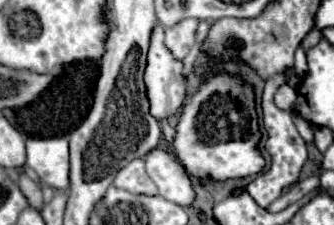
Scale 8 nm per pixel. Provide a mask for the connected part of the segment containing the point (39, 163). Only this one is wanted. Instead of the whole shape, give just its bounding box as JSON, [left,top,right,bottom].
[27,137,69,189]

